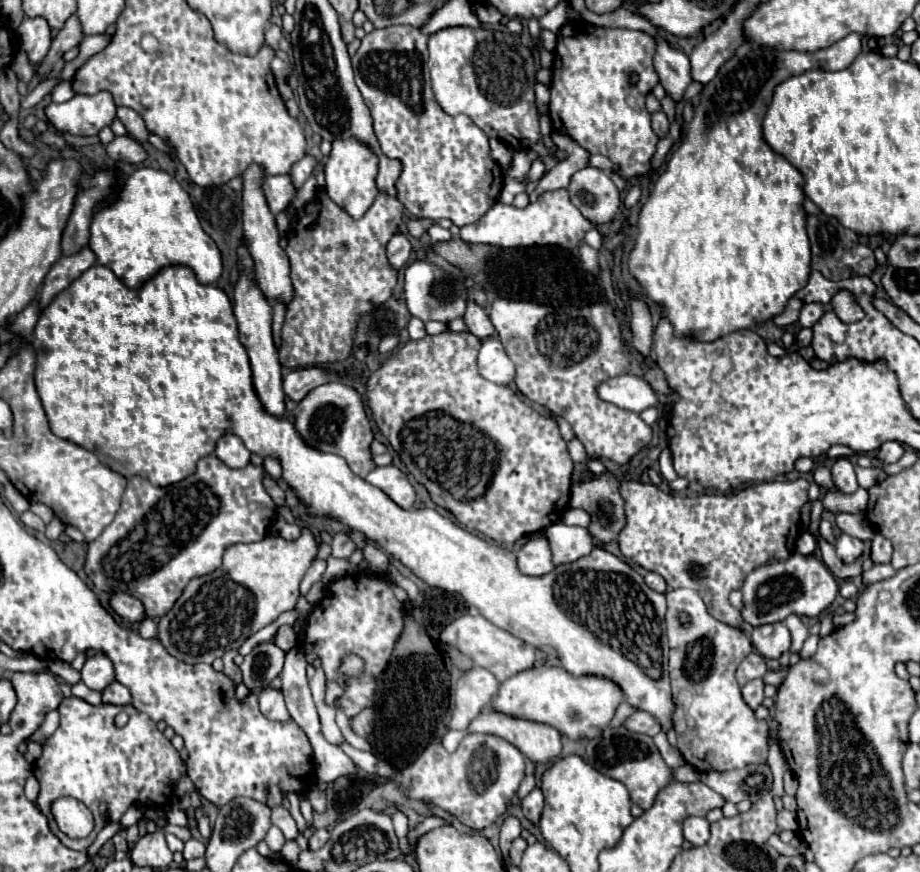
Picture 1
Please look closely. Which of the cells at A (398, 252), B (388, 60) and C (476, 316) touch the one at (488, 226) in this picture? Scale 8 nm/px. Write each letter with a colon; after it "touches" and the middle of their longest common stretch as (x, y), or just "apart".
A: apart
B: touches (480, 217)
C: apart

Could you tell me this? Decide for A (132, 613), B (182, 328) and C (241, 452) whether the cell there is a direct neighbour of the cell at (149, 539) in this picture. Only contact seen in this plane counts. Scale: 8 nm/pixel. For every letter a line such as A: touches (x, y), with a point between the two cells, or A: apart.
A: touches (135, 597)
B: touches (172, 483)
C: touches (228, 465)

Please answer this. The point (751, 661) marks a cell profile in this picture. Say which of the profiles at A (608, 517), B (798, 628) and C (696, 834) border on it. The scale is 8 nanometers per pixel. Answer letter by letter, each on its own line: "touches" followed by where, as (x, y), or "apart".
A: apart
B: apart
C: apart

